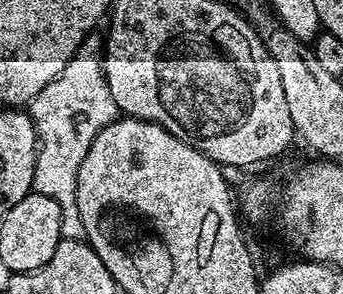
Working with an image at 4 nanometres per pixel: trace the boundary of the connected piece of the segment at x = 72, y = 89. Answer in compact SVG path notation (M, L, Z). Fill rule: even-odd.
M100 32L88 33L81 49L63 67L63 71L27 106L29 118L39 138L37 162L33 176L32 192L47 195L47 199L55 199L61 208L62 238L84 238L83 219L79 219L77 206L77 176L83 159L87 159L87 151L91 143L99 135L103 127L118 120L119 110L115 99L111 99L111 87L107 87L107 79L103 71L103 37Z

